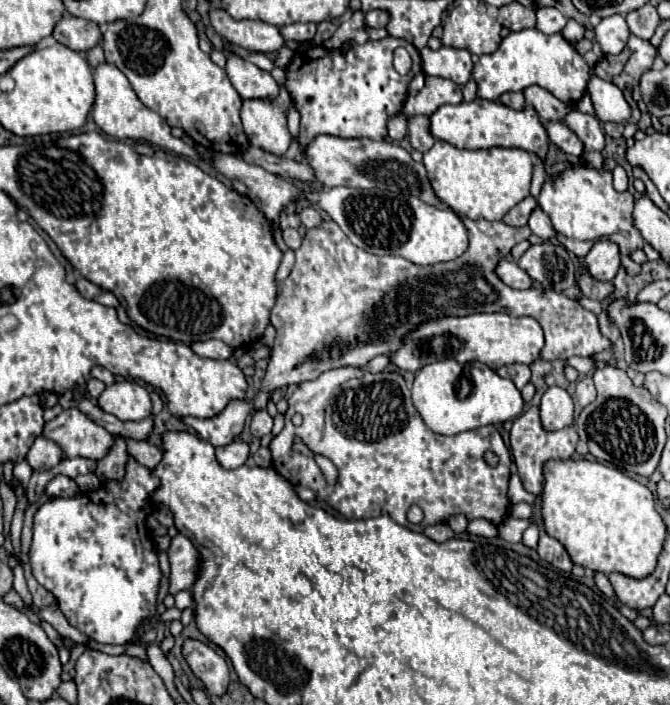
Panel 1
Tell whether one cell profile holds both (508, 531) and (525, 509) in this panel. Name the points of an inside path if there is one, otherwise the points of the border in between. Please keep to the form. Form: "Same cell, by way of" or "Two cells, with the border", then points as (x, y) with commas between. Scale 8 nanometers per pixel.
Two cells, with the border (508, 515), (512, 518), (530, 520)

